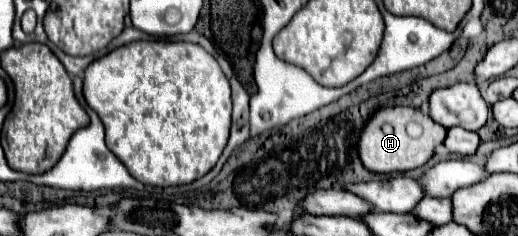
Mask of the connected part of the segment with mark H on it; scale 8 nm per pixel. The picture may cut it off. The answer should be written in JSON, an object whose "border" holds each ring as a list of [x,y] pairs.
{"border":[[[396,106],[396,108],[382,108],[378,110],[372,120],[366,124],[362,138],[358,142],[360,158],[364,166],[372,172],[406,172],[414,170],[418,166],[424,166],[432,156],[438,144],[444,142],[446,128],[436,124],[428,114],[416,110],[416,108],[406,108],[406,106]]]}

